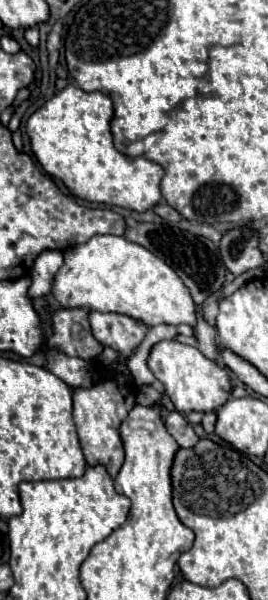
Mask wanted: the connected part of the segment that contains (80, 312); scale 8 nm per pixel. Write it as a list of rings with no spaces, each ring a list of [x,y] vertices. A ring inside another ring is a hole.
[[[59,309],[53,313],[53,335],[47,339],[47,345],[81,359],[93,359],[101,353],[103,345],[91,335],[87,321],[87,309]]]

